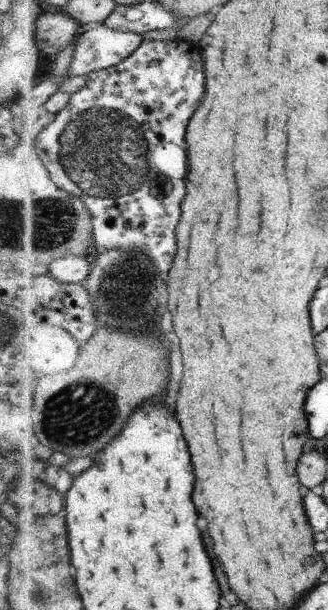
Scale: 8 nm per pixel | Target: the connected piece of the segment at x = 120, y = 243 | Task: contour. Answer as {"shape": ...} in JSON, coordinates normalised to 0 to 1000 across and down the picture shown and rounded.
{"shape":[[[546,61],[524,69],[479,66],[448,66],[424,80],[351,110],[293,116],[265,125],[265,139],[235,152],[220,156],[216,169],[168,189],[168,202],[155,202],[143,211],[134,211],[113,225],[119,234],[119,254],[149,274],[162,293],[180,300],[198,313],[223,313],[229,320],[265,330],[277,339],[284,352],[287,387],[293,405],[320,405],[320,408],[375,408],[375,411],[436,411],[454,421],[466,421],[473,434],[491,441],[491,448],[515,448],[534,434],[534,418],[540,418],[540,375],[552,362],[552,336],[570,323],[570,287],[576,287],[576,238],[570,238],[570,208],[591,193],[601,179],[619,172],[619,162],[631,156],[631,123],[625,123],[625,93],[610,72],[588,74],[558,67]]]}

